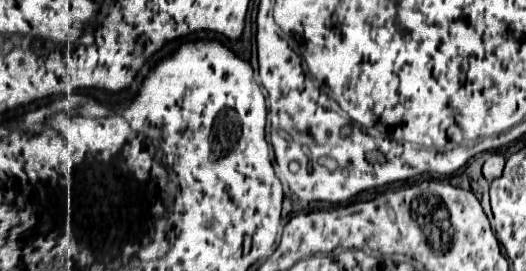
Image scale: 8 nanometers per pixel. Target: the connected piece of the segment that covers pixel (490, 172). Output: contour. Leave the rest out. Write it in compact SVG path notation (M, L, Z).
M490 155L490 157L486 159L484 167L482 167L484 177L486 177L488 181L500 177L500 175L502 175L502 169L504 169L504 163L506 163L506 159L504 159L502 155Z

